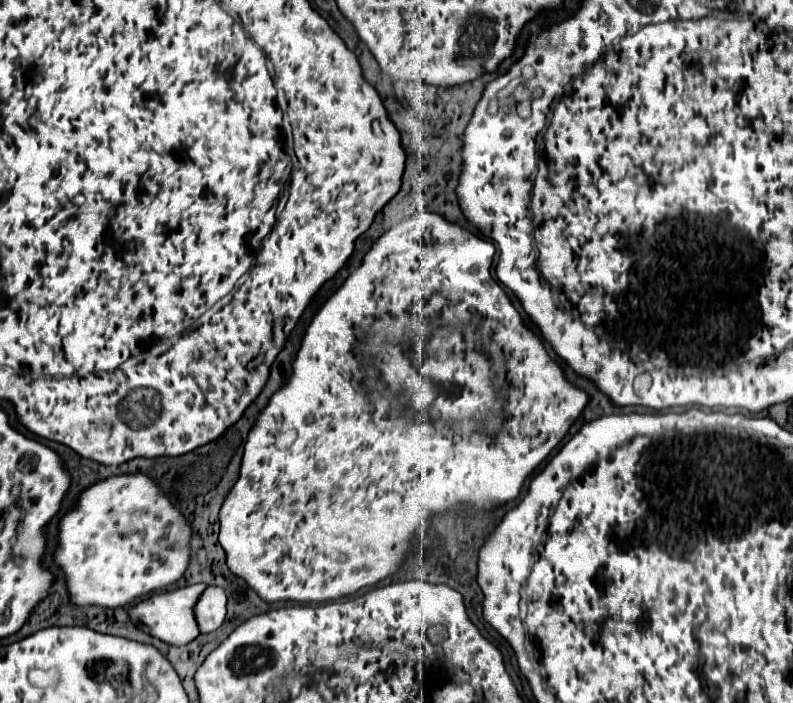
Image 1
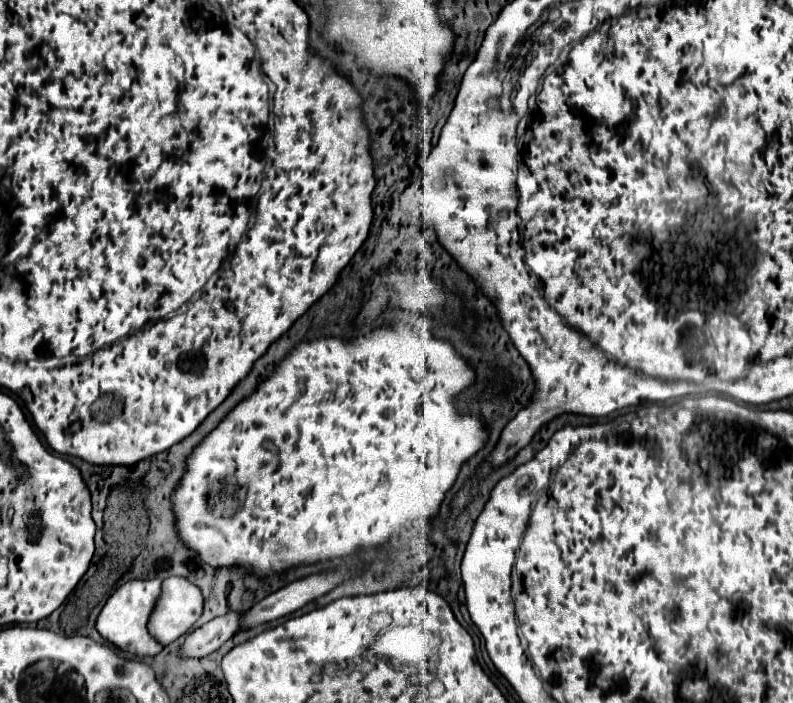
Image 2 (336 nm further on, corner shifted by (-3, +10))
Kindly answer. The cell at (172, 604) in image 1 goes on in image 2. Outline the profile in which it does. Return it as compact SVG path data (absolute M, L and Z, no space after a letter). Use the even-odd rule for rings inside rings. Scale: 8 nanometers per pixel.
M148 578L148 580L130 580L116 588L116 592L106 600L96 628L102 634L104 640L116 644L122 650L128 650L136 656L156 656L162 652L162 644L156 642L154 636L148 632L148 620L152 616L152 610L156 606L156 600L160 598L162 592L162 580L160 578Z

